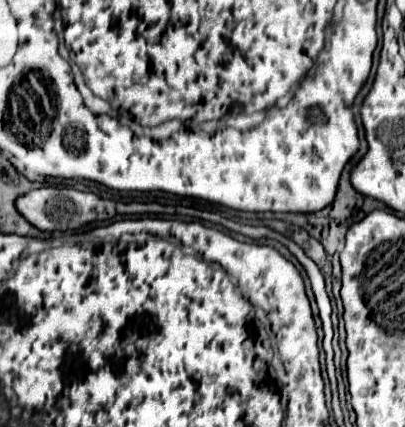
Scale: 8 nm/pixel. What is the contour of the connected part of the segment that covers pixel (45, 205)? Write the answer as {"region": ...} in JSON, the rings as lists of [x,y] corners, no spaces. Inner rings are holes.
{"region":[[[35,189],[27,195],[17,197],[19,213],[41,231],[67,231],[77,229],[91,221],[111,219],[115,215],[115,203],[109,199],[101,199],[95,193],[83,193],[75,189]]]}

